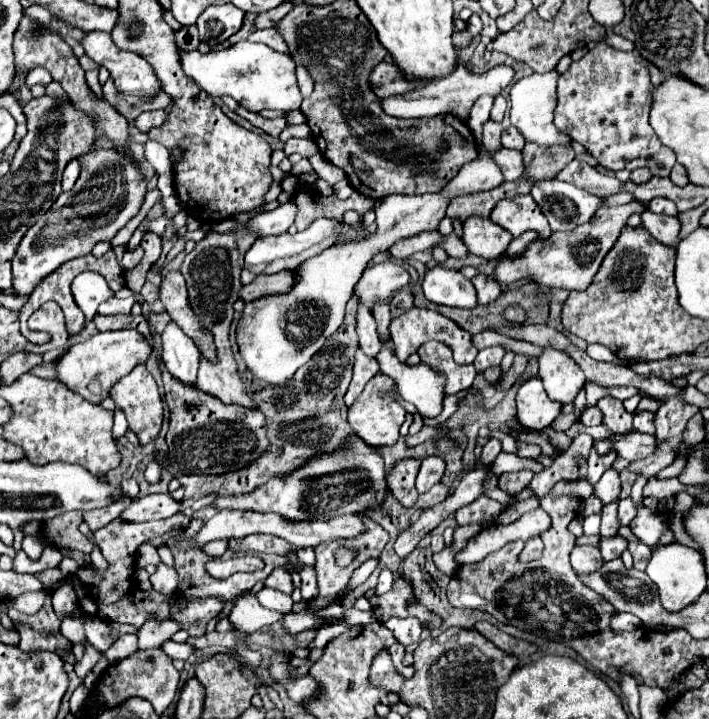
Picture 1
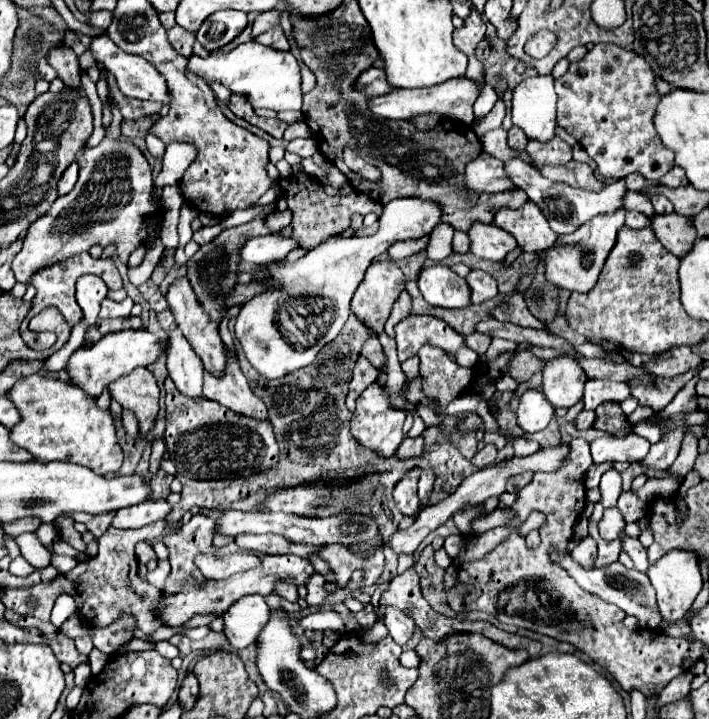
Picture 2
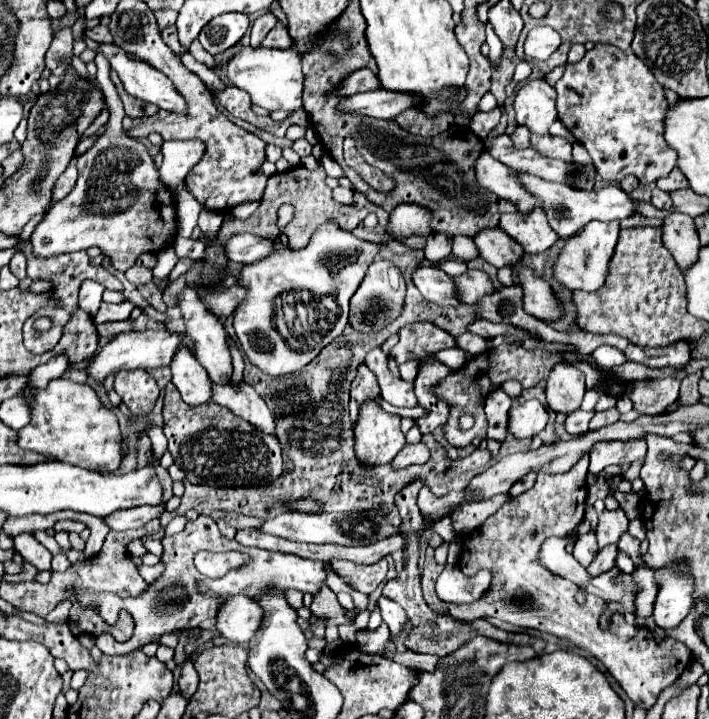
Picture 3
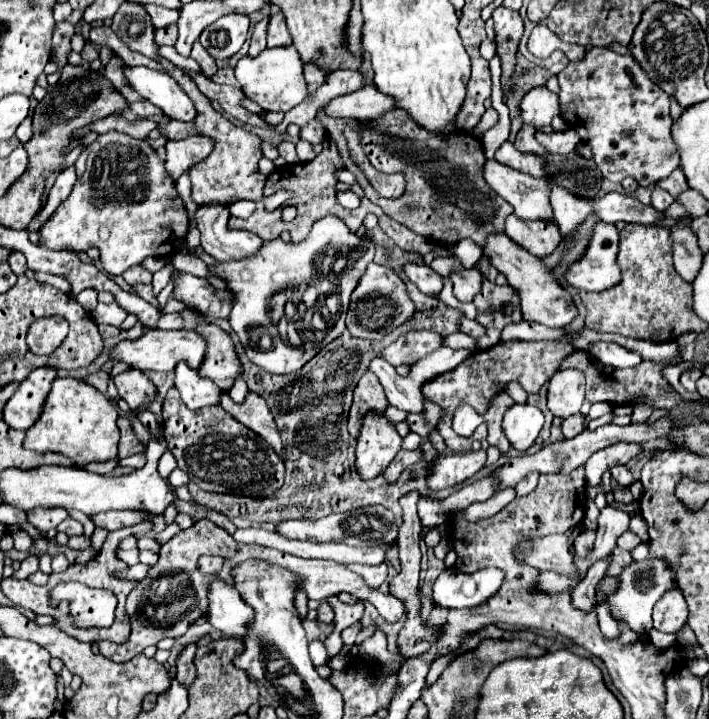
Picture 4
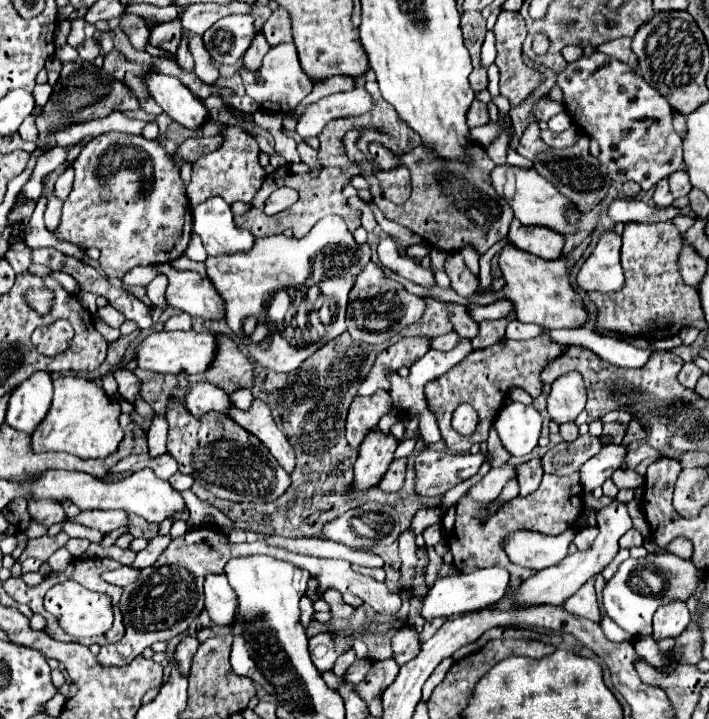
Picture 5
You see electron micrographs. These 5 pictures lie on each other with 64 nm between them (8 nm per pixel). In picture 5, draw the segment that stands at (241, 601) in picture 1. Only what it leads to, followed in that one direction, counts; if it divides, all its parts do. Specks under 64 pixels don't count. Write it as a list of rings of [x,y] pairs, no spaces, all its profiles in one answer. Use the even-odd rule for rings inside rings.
[[[206,574],[204,580],[206,594],[206,612],[210,618],[228,628],[232,624],[232,612],[236,612],[236,594],[232,592],[224,574]]]

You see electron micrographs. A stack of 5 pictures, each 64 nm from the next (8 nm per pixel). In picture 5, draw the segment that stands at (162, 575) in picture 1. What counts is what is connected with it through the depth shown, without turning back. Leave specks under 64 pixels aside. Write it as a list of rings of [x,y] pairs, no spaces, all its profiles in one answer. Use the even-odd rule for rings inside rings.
[[[122,566],[120,570],[114,570],[114,572],[104,572],[102,578],[110,584],[116,584],[116,586],[126,586],[126,584],[132,584],[132,580],[138,576],[138,570],[130,568],[130,566]]]

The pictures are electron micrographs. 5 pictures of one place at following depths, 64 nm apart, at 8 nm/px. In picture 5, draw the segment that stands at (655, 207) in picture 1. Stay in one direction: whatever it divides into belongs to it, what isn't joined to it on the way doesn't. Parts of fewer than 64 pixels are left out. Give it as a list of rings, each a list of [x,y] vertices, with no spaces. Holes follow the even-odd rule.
[[[660,180],[660,184],[656,184],[656,190],[654,190],[654,204],[656,206],[670,206],[674,202],[672,194],[670,194],[670,186],[668,186],[668,180]]]

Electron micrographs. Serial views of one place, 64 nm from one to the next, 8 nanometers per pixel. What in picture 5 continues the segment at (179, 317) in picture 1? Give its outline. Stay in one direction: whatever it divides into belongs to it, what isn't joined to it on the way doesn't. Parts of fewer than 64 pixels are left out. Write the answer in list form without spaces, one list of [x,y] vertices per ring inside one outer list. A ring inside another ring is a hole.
[[[220,334],[220,356],[216,356],[216,364],[212,364],[212,368],[204,374],[188,376],[188,382],[210,382],[232,394],[240,388],[254,386],[254,366],[228,336]]]

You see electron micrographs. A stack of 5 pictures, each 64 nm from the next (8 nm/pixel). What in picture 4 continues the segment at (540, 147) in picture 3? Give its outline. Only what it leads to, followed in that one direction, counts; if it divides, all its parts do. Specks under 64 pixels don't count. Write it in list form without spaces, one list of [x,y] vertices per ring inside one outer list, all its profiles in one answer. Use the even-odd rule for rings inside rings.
[[[568,128],[566,132],[560,132],[560,134],[556,134],[556,132],[546,134],[546,132],[538,130],[536,140],[540,140],[540,144],[546,146],[550,154],[568,154],[576,148],[576,144],[580,142],[580,136],[574,128]]]

